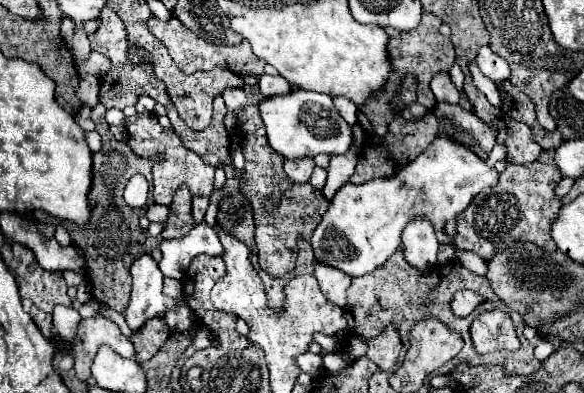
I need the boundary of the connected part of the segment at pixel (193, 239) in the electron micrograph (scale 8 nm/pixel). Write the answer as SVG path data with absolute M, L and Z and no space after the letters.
M199 223L187 237L161 241L163 259L159 261L159 269L165 277L179 279L179 271L185 271L191 259L199 253L207 255L223 255L223 245L207 223Z

